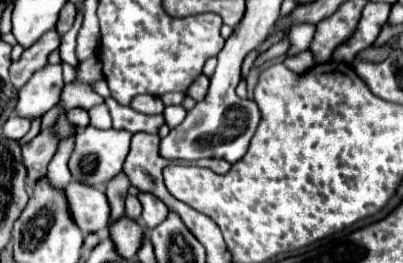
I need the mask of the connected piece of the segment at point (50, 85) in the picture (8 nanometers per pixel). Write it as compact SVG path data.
M46 65L32 75L32 79L20 89L16 111L20 117L32 119L44 115L52 105L58 103L64 77L60 65Z

